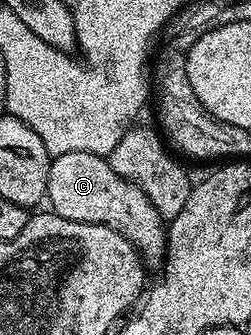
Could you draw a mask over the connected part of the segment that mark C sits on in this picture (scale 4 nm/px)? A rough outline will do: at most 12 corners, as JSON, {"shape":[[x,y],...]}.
{"shape":[[107,157],[54,158],[46,198],[58,217],[108,225],[148,266],[165,220]]}

